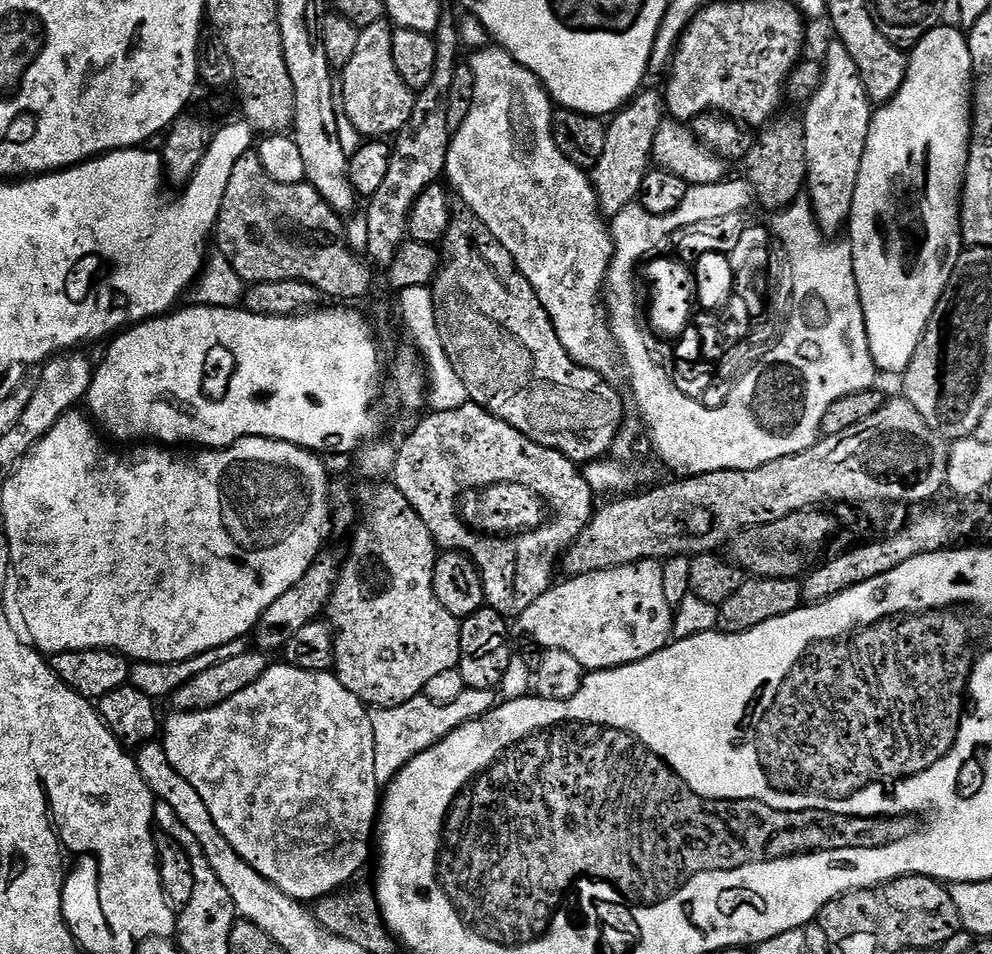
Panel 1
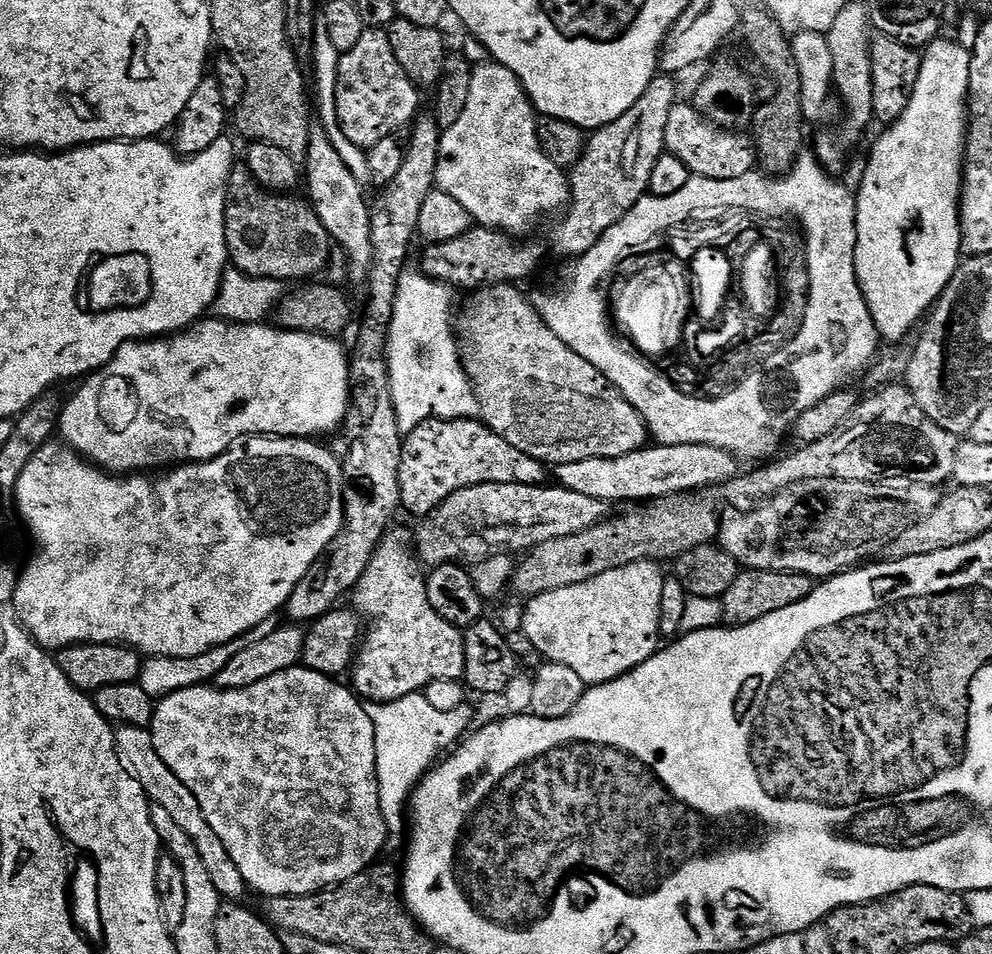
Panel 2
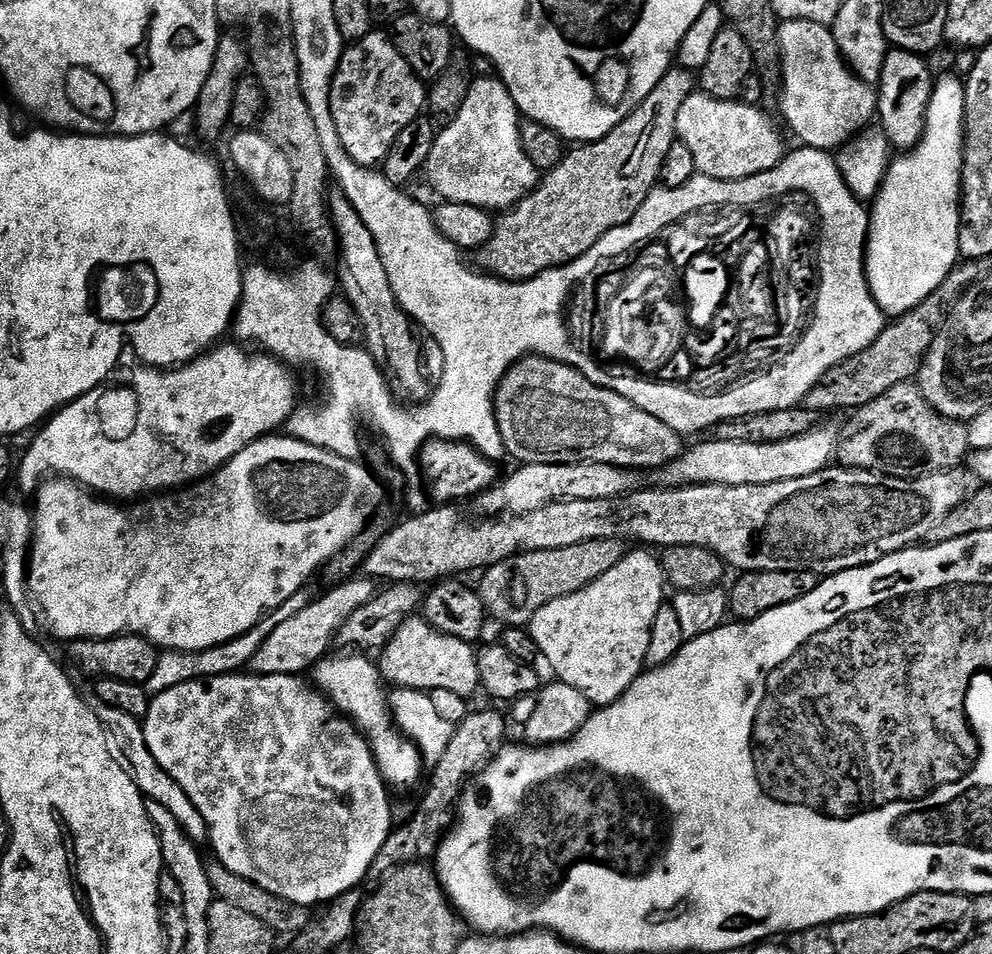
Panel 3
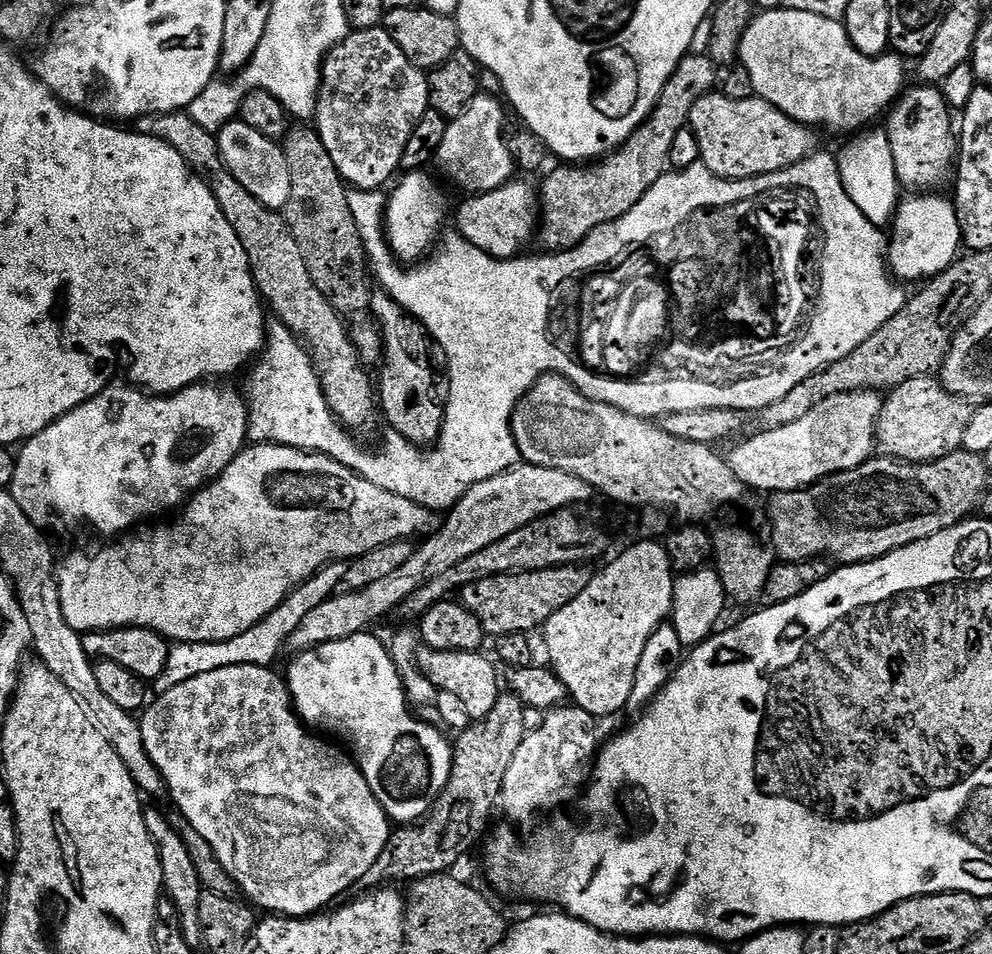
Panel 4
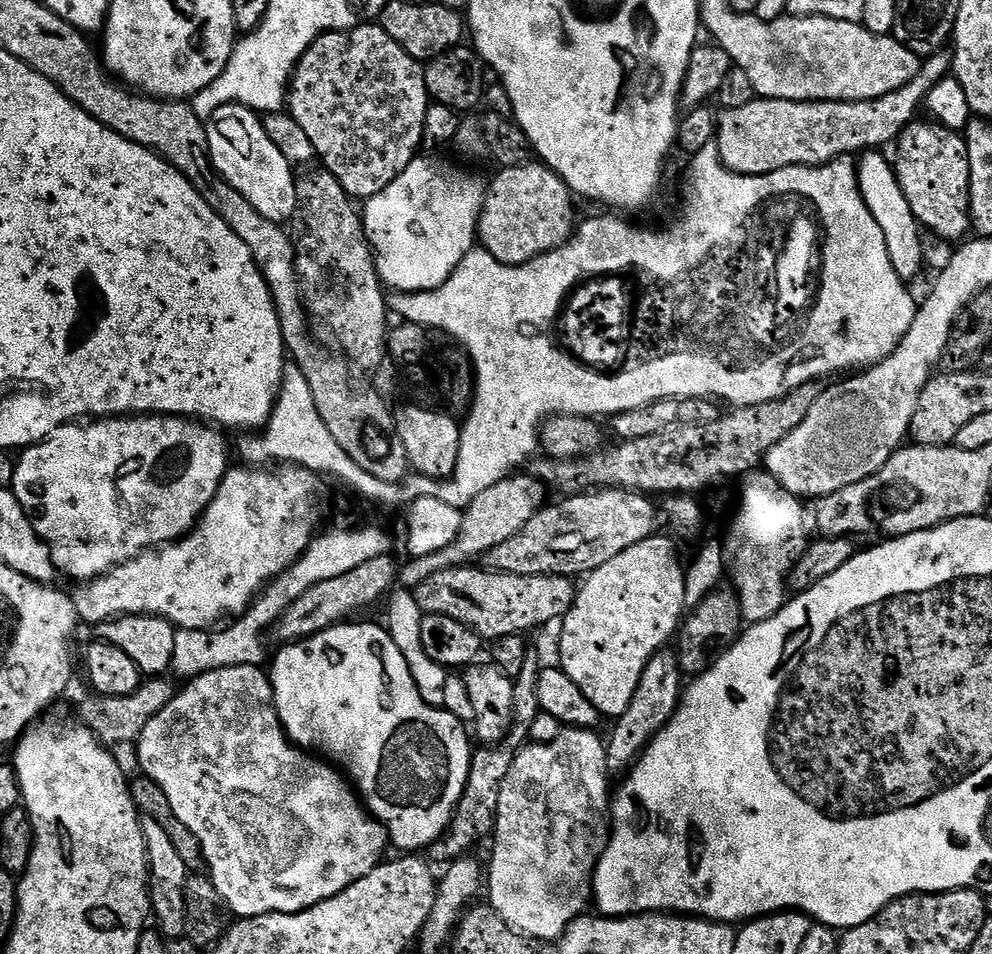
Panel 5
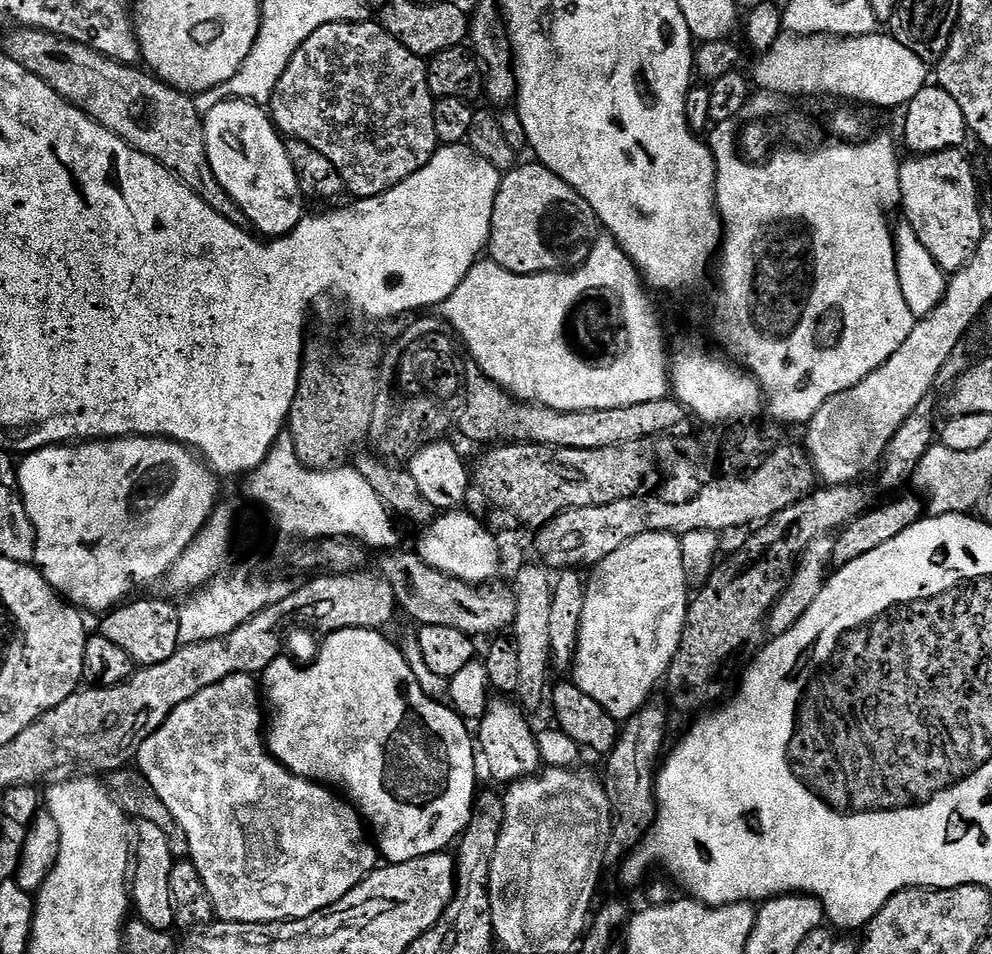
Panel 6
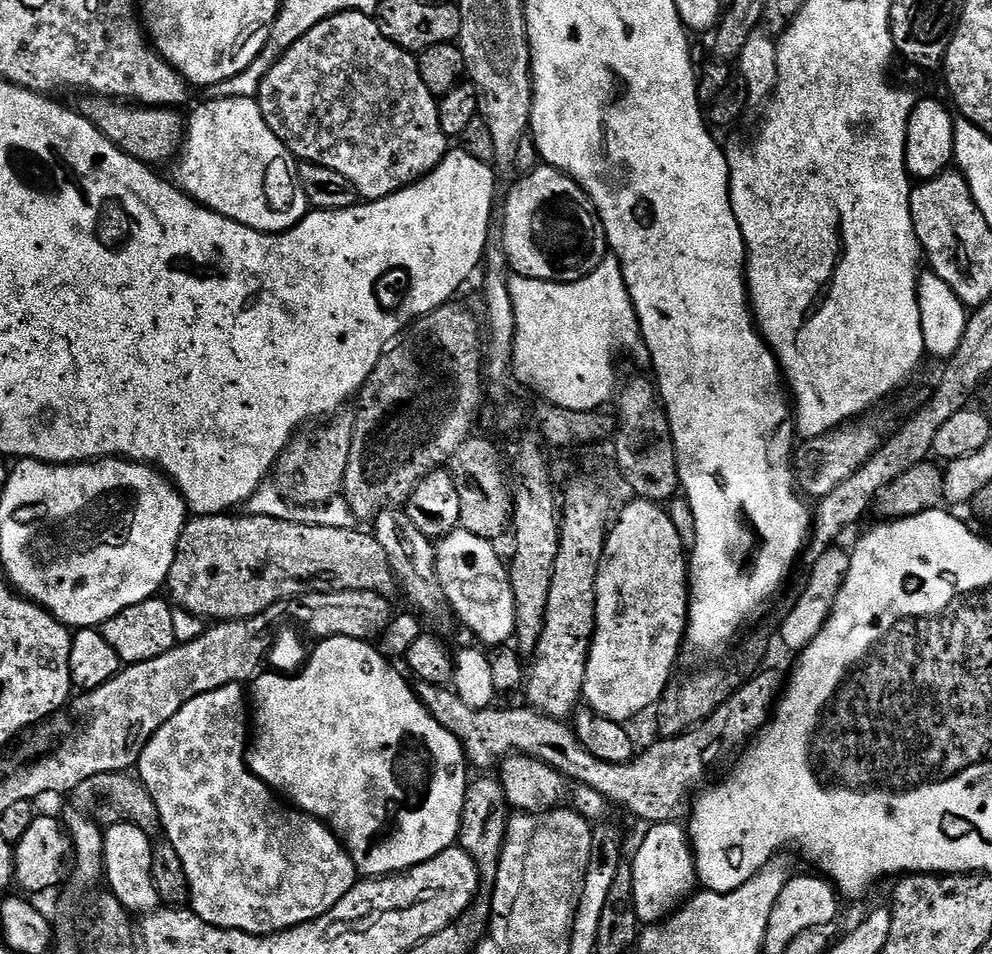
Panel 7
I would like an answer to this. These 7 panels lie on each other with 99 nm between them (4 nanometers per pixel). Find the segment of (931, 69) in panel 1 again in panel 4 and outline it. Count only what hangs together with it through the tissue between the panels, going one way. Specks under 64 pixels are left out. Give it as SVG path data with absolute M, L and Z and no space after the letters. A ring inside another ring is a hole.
M912 194L901 199L890 225L886 263L897 281L920 280L940 275L958 259L962 248L956 205L940 194ZM892 232L892 236L891 236ZM957 251L957 252L956 252ZM924 276L924 277L923 277Z

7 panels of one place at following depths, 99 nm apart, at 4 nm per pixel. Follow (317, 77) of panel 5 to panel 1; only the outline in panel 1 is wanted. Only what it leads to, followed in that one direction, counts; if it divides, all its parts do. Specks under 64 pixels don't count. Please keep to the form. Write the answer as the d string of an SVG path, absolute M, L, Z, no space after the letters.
M379 20L374 26L360 29L358 46L354 58L342 70L342 112L348 120L364 135L364 138L392 138L410 122L416 97L412 89L402 82L398 66L394 66L394 42L391 23Z

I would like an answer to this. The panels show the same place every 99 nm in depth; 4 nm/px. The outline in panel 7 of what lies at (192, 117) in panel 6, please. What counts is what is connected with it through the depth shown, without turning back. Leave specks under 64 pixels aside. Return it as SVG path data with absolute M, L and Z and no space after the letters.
M111 98L101 99L100 104L92 104L86 108L86 115L99 128L114 146L118 146L126 154L149 166L160 166L167 160L175 161L179 157L186 139L186 120L174 108L150 108L147 106L129 106Z

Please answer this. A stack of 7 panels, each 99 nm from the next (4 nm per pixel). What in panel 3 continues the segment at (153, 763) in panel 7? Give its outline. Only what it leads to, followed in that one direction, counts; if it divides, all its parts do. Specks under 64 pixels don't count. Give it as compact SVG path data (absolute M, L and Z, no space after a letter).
M233 674L231 676L210 676L207 680L191 680L182 682L182 686L174 686L174 690L166 690L162 694L151 697L148 713L142 721L146 734L146 746L150 746L150 754L154 754L158 766L186 790L190 802L202 814L208 823L208 839L213 848L215 859L221 860L226 867L234 870L234 874L242 874L242 878L250 878L262 890L270 890L270 894L278 894L278 898L286 898L295 904L324 906L337 900L344 892L359 889L364 879L369 879L372 863L378 858L386 838L392 833L392 804L388 801L390 789L380 777L380 768L376 765L376 755L368 744L368 737L353 724L347 716L336 711L328 697L319 688L308 684L300 676L257 676L255 674Z

